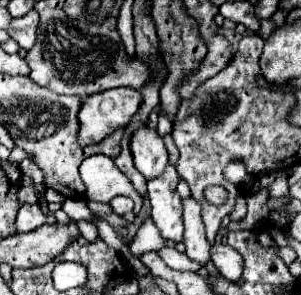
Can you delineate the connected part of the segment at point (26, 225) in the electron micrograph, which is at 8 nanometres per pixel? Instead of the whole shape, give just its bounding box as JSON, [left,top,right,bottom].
[17,210,55,232]

